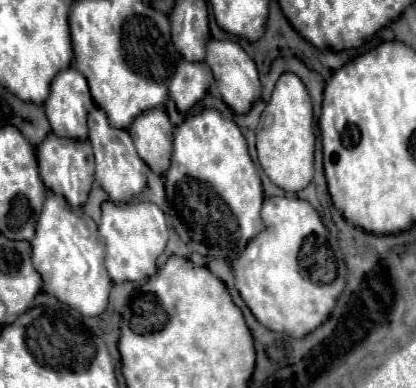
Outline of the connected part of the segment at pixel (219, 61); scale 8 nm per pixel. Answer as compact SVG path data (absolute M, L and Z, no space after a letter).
M211 39L207 43L207 59L205 63L211 67L214 76L214 84L219 91L219 95L235 113L247 113L253 103L261 97L261 83L259 83L259 73L253 63L253 59L243 51L243 47L235 41L217 41Z

